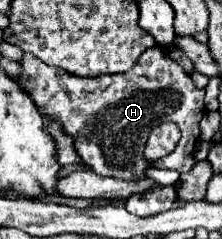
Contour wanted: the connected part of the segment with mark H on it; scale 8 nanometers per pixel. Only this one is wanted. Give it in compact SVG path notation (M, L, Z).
M151 47L147 49L135 67L123 75L101 75L99 79L75 79L75 75L67 75L67 71L59 71L59 67L49 67L41 59L35 59L35 55L23 55L21 61L23 67L23 77L17 79L17 83L23 87L25 93L31 95L35 105L43 109L47 117L55 117L63 123L63 129L75 137L75 149L81 155L83 163L93 169L99 175L105 177L117 177L117 179L143 179L143 171L147 167L159 167L161 161L157 163L147 163L143 159L143 149L147 143L149 131L163 123L163 121L175 121L183 133L179 147L163 157L163 167L165 169L175 169L177 173L187 173L195 165L193 149L195 141L199 139L199 121L205 115L205 89L199 89L191 77L179 67L169 53L161 51L161 47Z

